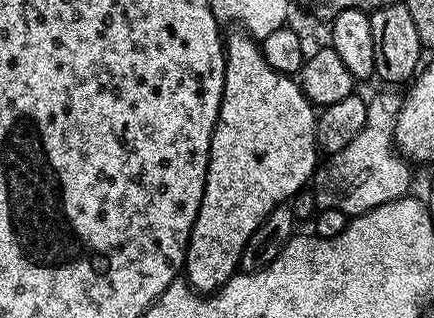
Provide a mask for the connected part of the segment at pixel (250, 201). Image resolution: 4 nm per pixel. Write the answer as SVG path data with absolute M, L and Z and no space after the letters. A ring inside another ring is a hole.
M234 30L224 40L226 73L224 90L218 111L218 121L210 139L210 161L206 171L204 198L192 226L186 247L184 279L195 292L213 294L239 271L244 246L256 234L256 226L280 204L293 201L294 195L311 183L320 163L320 149L316 138L318 118L315 105L302 93L295 77L272 70L264 58L259 41L242 30Z

